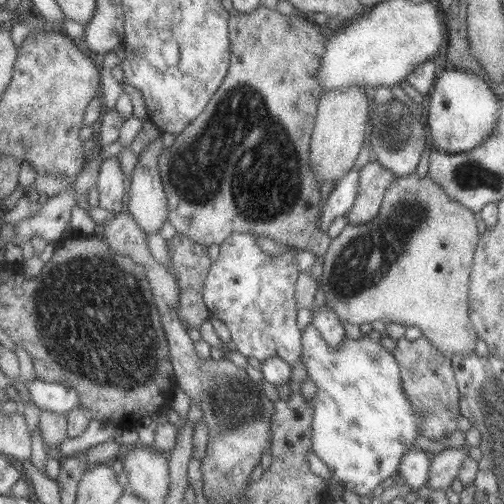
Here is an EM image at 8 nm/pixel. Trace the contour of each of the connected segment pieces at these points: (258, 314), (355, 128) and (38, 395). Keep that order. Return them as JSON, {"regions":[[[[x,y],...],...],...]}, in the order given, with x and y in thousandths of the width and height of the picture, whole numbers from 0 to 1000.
{"regions":[[[[464,460],[460,468],[452,470],[450,476],[444,476],[444,480],[437,484],[433,512],[419,520],[419,532],[413,538],[409,556],[405,556],[401,587],[411,617],[415,619],[415,627],[433,631],[433,635],[440,635],[440,639],[448,643],[458,663],[458,677],[468,683],[468,694],[472,694],[480,706],[488,706],[488,710],[508,710],[508,714],[514,714],[518,720],[532,710],[556,708],[560,714],[565,714],[569,720],[575,720],[581,726],[597,710],[597,651],[589,639],[589,615],[593,611],[589,609],[589,599],[585,597],[585,563],[589,562],[593,544],[595,538],[591,538],[587,526],[583,524],[583,506],[579,502],[563,502],[563,506],[556,508],[536,506],[534,502],[518,496],[512,472],[508,472],[504,466]]],[[[710,173],[651,181],[635,190],[625,230],[625,248],[613,282],[613,325],[631,367],[641,361],[669,365],[702,331],[714,294],[730,272],[734,200],[726,179]]],[[[75,748],[63,760],[50,758],[63,800],[77,812],[111,821],[135,821],[145,810],[159,808],[159,788],[151,776],[115,760],[95,760]]]]}

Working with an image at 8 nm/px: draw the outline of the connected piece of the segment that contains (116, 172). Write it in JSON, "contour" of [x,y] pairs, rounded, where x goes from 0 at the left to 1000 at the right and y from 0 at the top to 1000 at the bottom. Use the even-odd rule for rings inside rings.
{"contour":[[[236,313],[206,315],[202,319],[192,357],[194,409],[198,413],[222,417],[228,425],[244,417],[246,401],[242,393],[250,385],[248,351],[238,333]]]}

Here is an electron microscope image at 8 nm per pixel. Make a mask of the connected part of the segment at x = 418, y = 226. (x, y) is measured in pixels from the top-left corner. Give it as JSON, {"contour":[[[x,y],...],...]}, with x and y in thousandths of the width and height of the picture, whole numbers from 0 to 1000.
{"contour":[[[823,341],[810,349],[788,351],[760,385],[754,421],[746,433],[726,444],[706,448],[688,444],[679,462],[663,476],[657,476],[655,488],[641,508],[641,542],[633,558],[633,567],[645,573],[645,603],[667,621],[679,645],[702,643],[702,647],[714,647],[716,643],[726,643],[726,639],[754,637],[764,643],[798,643],[798,647],[806,649],[825,647],[825,651],[833,651],[837,667],[877,706],[887,706],[895,712],[899,706],[925,706],[935,698],[942,698],[944,675],[950,671],[931,633],[931,544],[935,542],[938,504],[948,488],[954,452],[954,442],[944,438],[942,421],[929,417],[929,413],[905,399],[897,399],[885,381],[857,355],[845,351],[833,357]]]}

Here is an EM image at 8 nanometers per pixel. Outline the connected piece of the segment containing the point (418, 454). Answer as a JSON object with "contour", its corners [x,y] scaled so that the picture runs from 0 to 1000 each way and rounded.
{"contour":[[[815,887],[794,913],[790,940],[806,954],[804,962],[817,970],[837,968],[849,960],[853,921],[849,897]]]}

